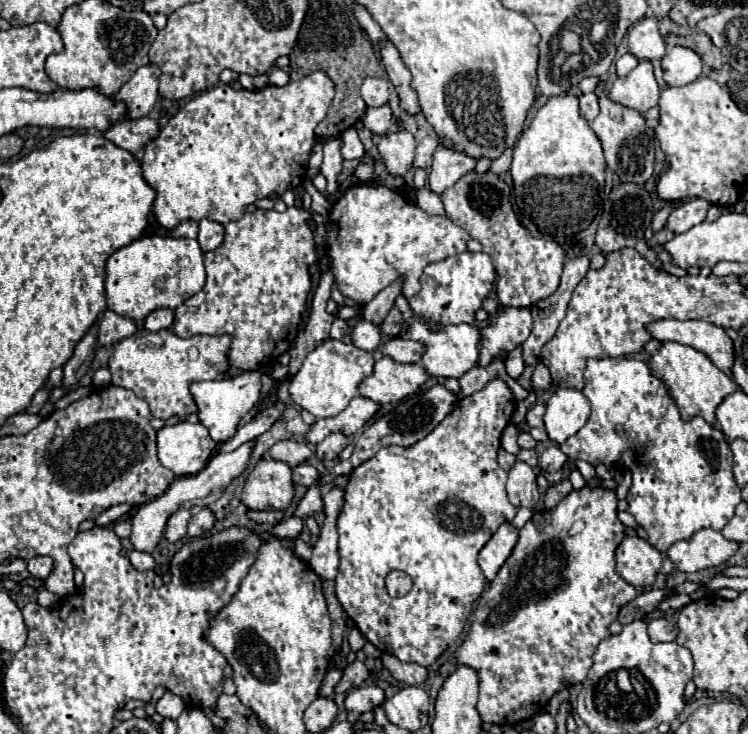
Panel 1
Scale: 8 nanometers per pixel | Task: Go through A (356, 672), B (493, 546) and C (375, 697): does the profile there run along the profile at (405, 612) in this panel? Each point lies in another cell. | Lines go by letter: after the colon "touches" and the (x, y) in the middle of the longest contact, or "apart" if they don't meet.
A: apart
B: touches (484, 546)
C: apart

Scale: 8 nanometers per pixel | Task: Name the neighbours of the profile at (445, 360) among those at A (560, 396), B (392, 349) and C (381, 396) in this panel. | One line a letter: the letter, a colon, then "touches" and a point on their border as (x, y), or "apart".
A: apart
B: touches (417, 341)
C: touches (424, 369)

